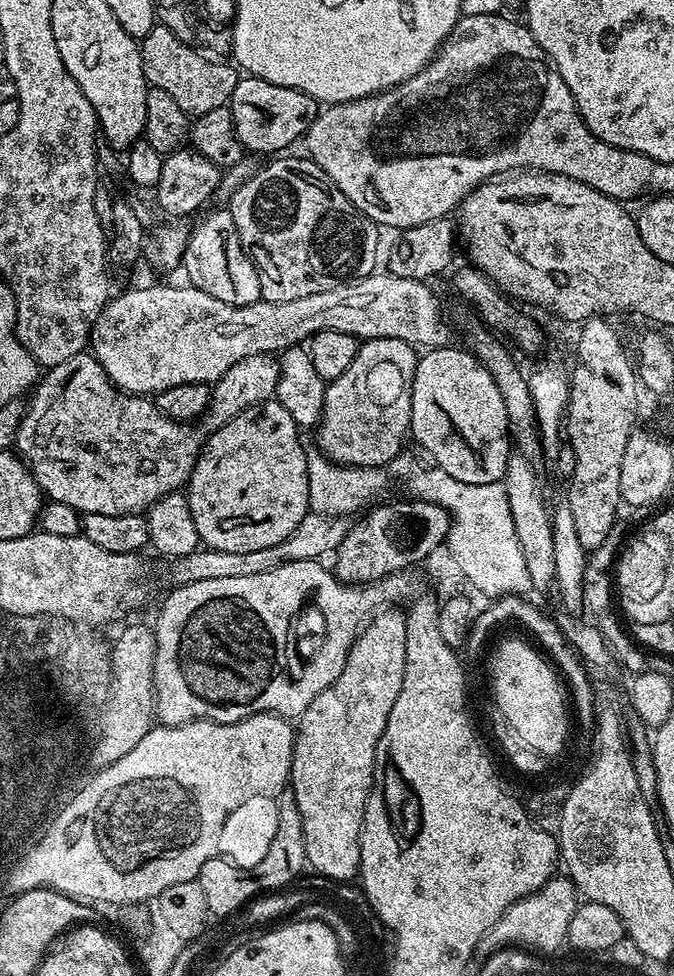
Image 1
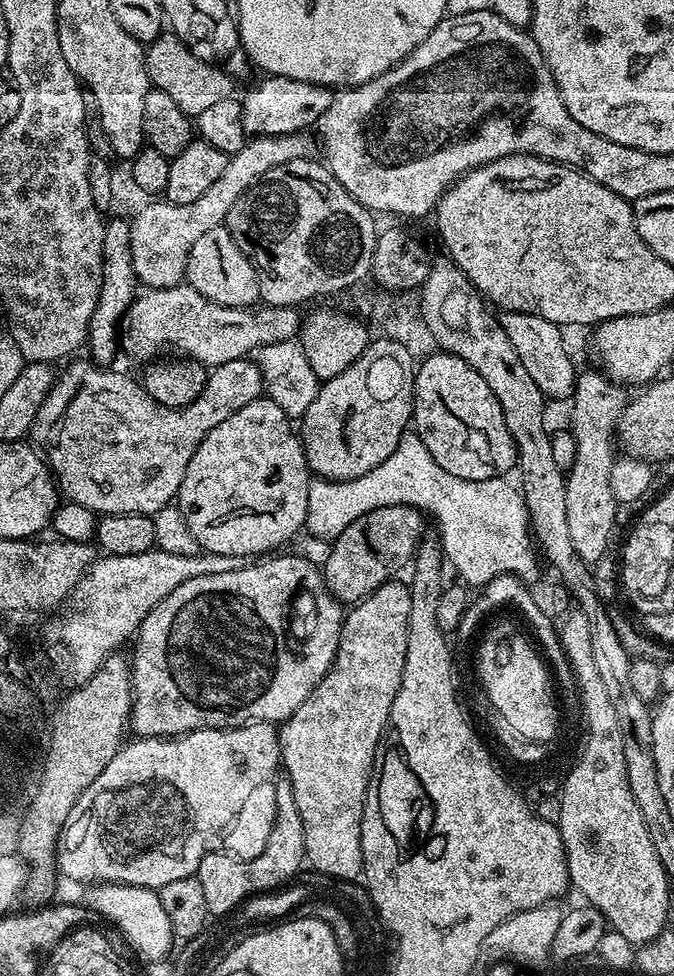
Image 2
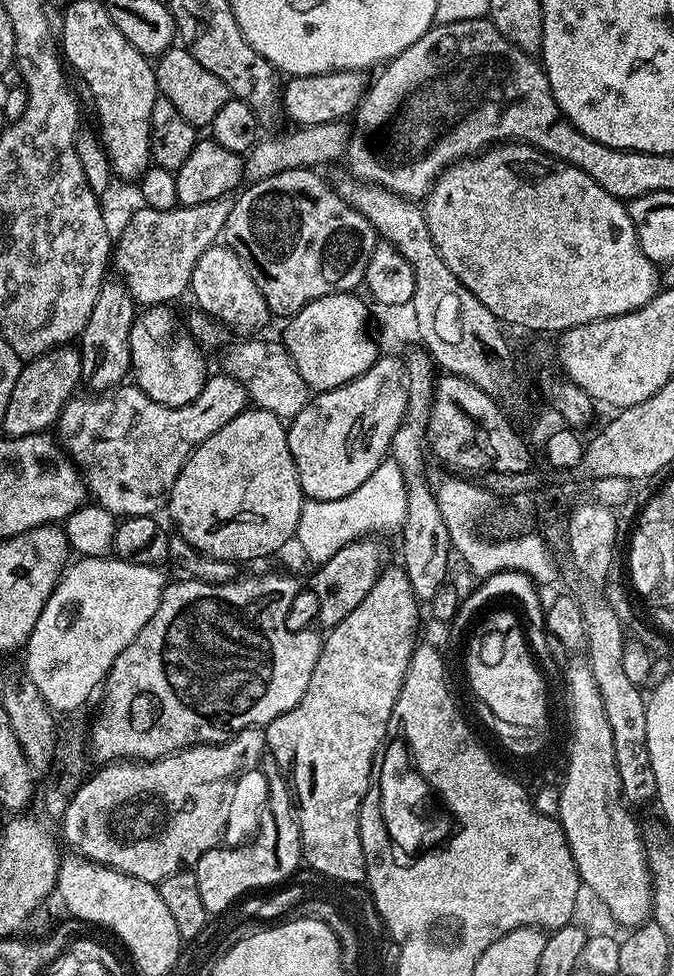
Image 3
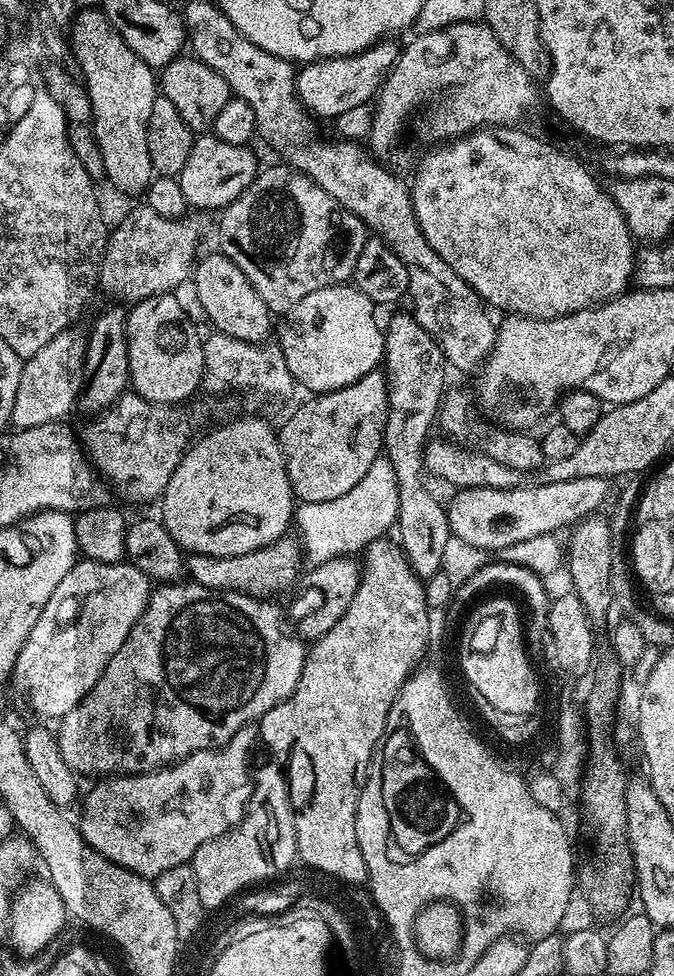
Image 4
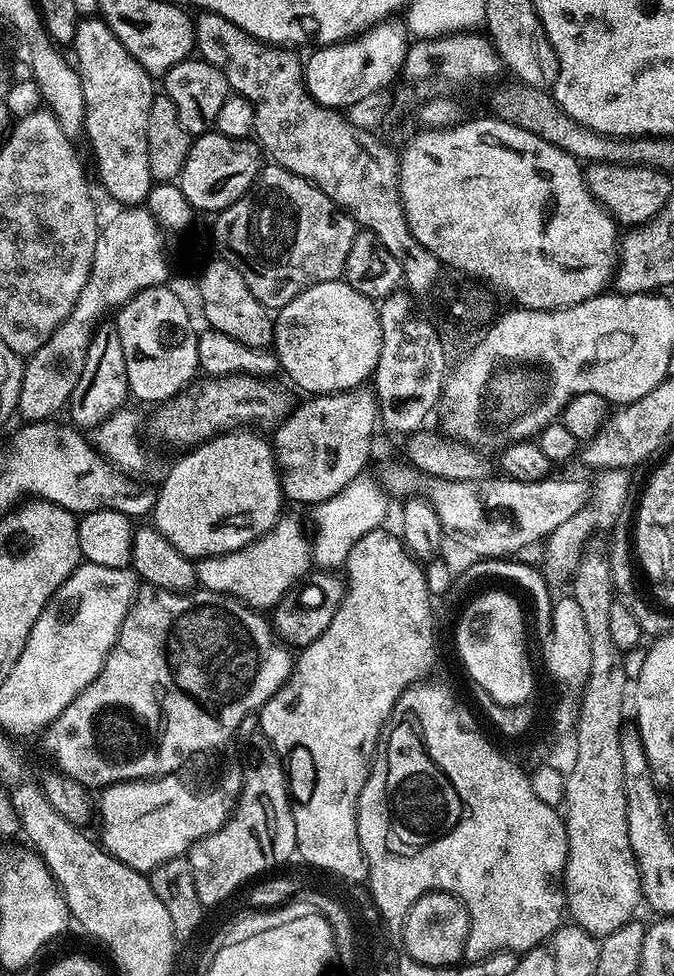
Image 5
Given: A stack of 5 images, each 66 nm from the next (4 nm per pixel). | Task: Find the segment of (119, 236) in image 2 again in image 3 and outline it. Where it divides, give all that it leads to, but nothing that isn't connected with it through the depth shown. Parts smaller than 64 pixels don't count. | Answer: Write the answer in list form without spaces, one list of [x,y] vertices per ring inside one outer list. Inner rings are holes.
[[[105,279],[98,290],[98,302],[94,302],[94,310],[86,322],[83,335],[92,336],[92,349],[86,352],[86,360],[93,364],[93,389],[107,390],[119,385],[129,375],[132,367],[130,358],[130,330],[132,321],[138,315],[138,304],[128,285],[123,279]]]

